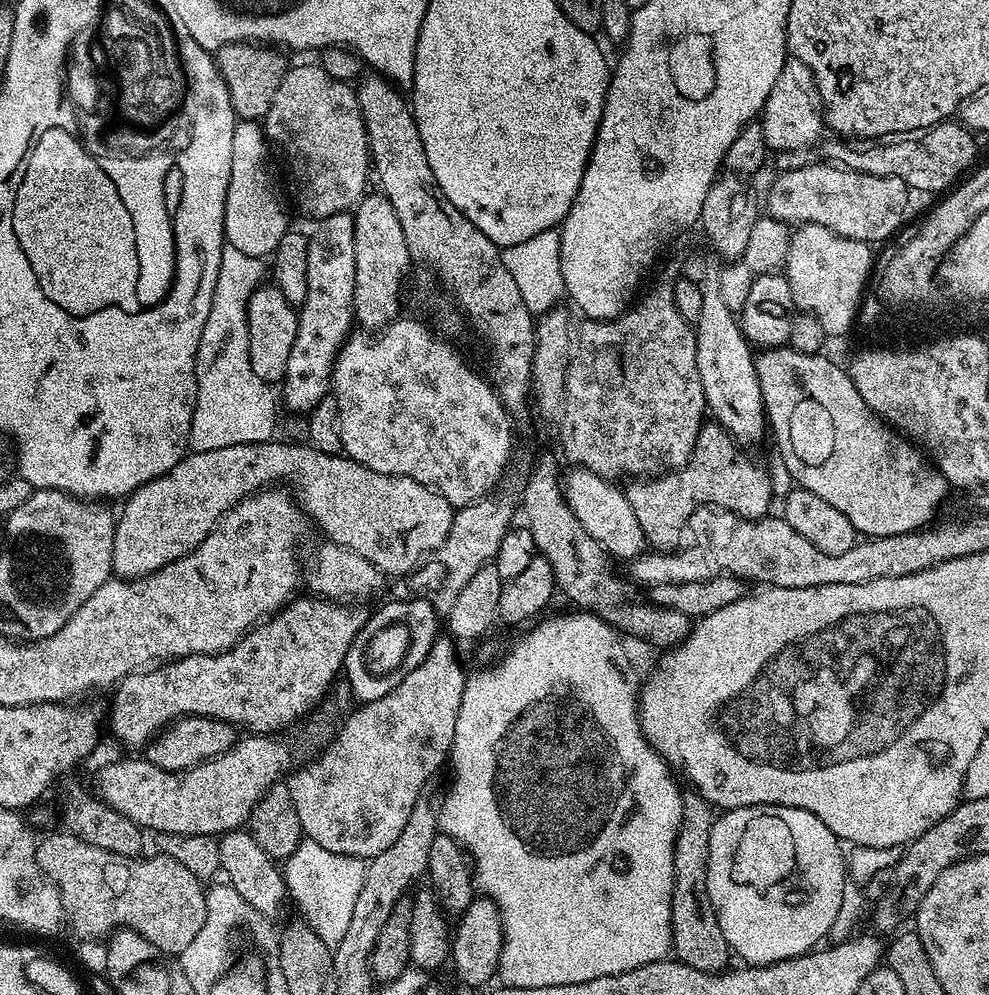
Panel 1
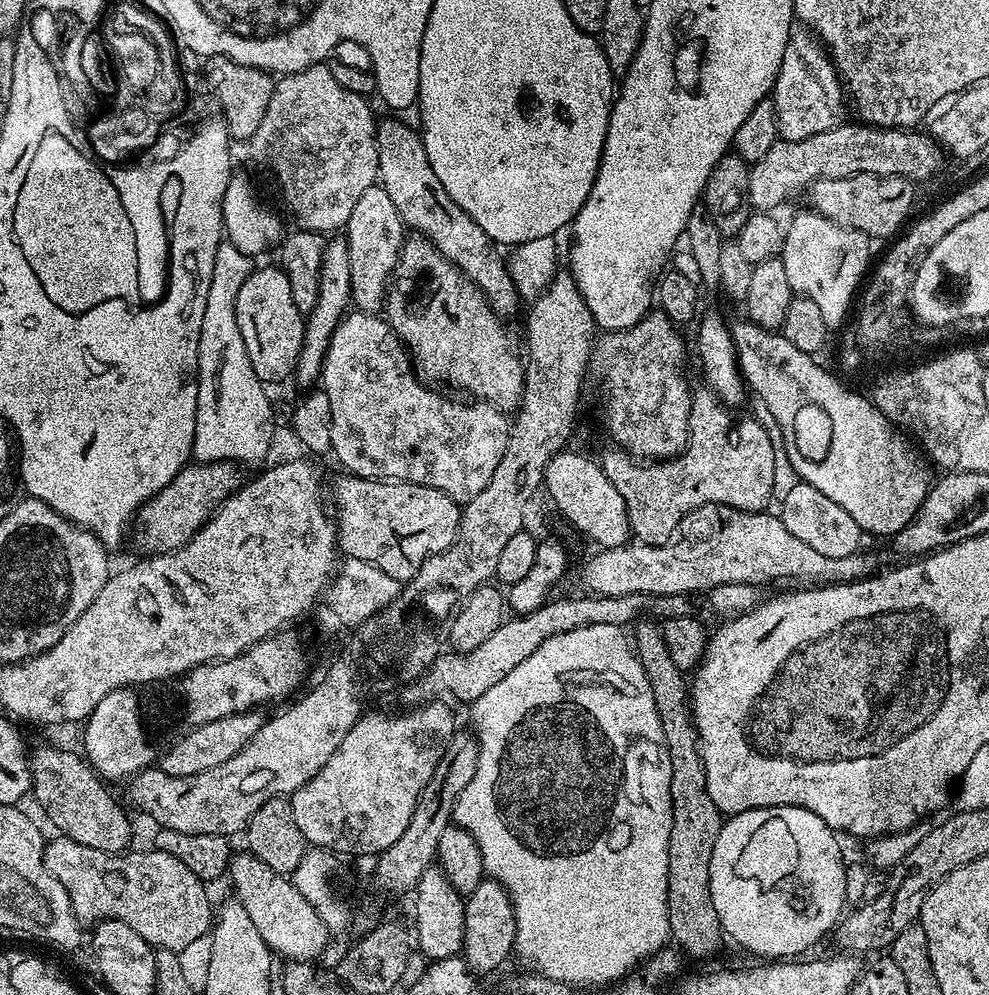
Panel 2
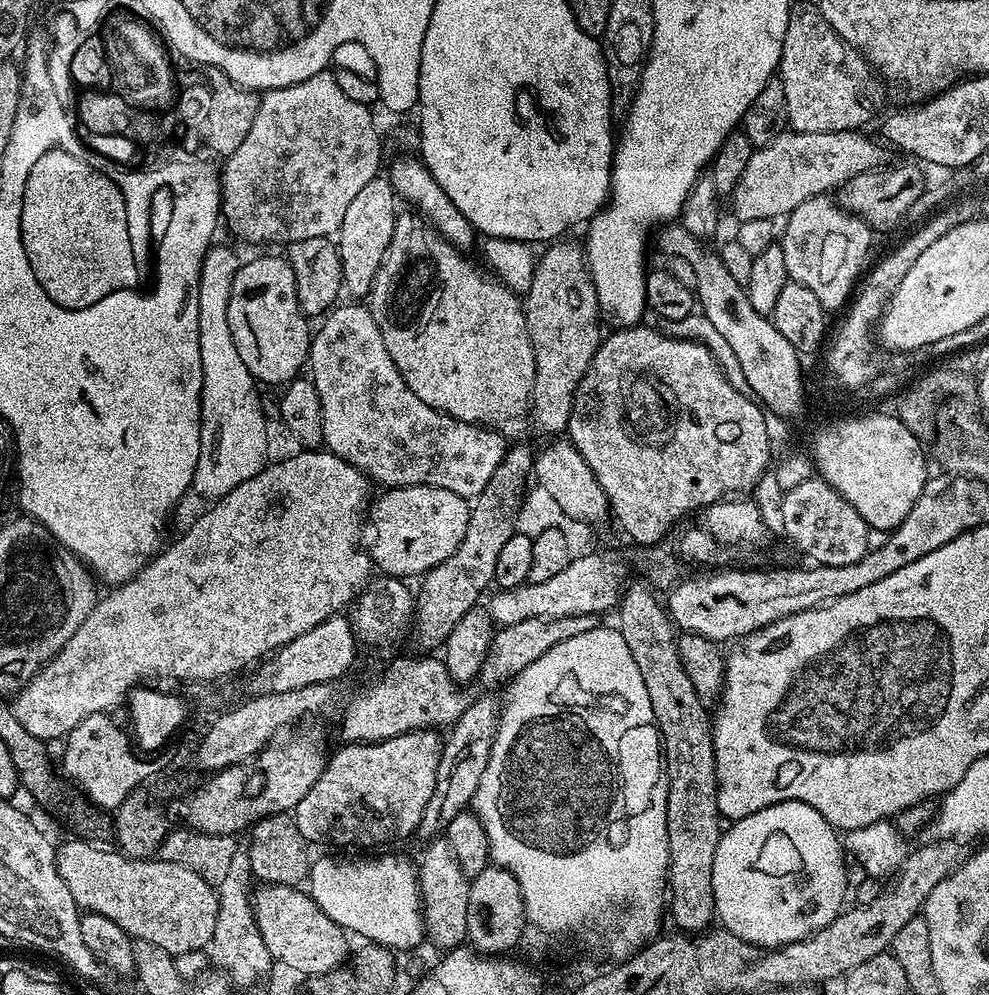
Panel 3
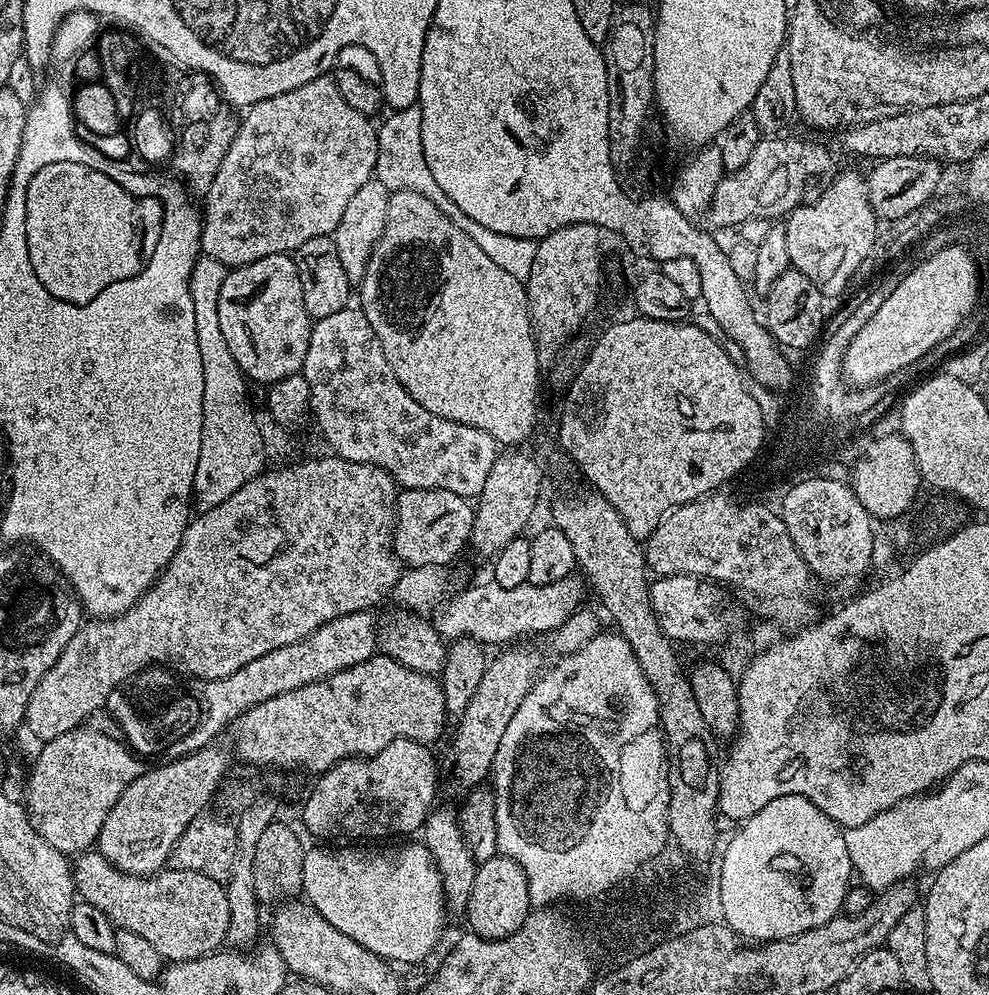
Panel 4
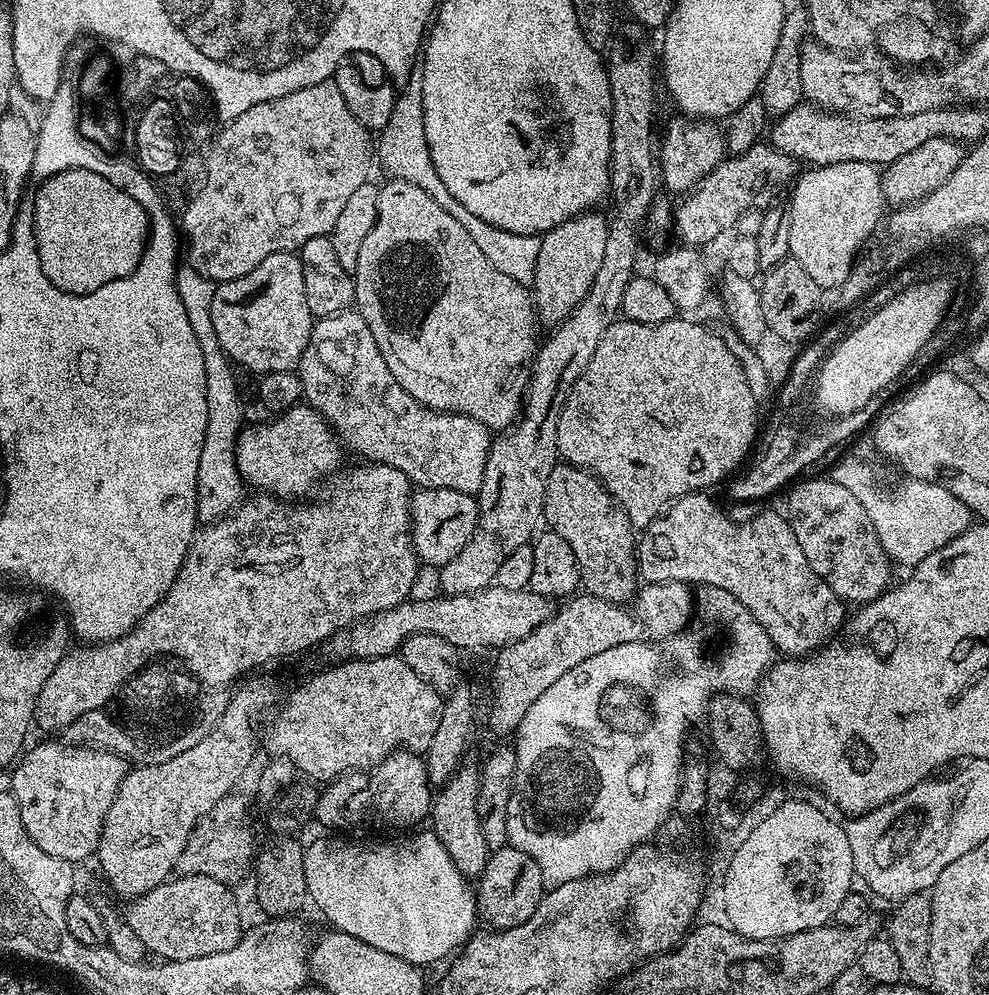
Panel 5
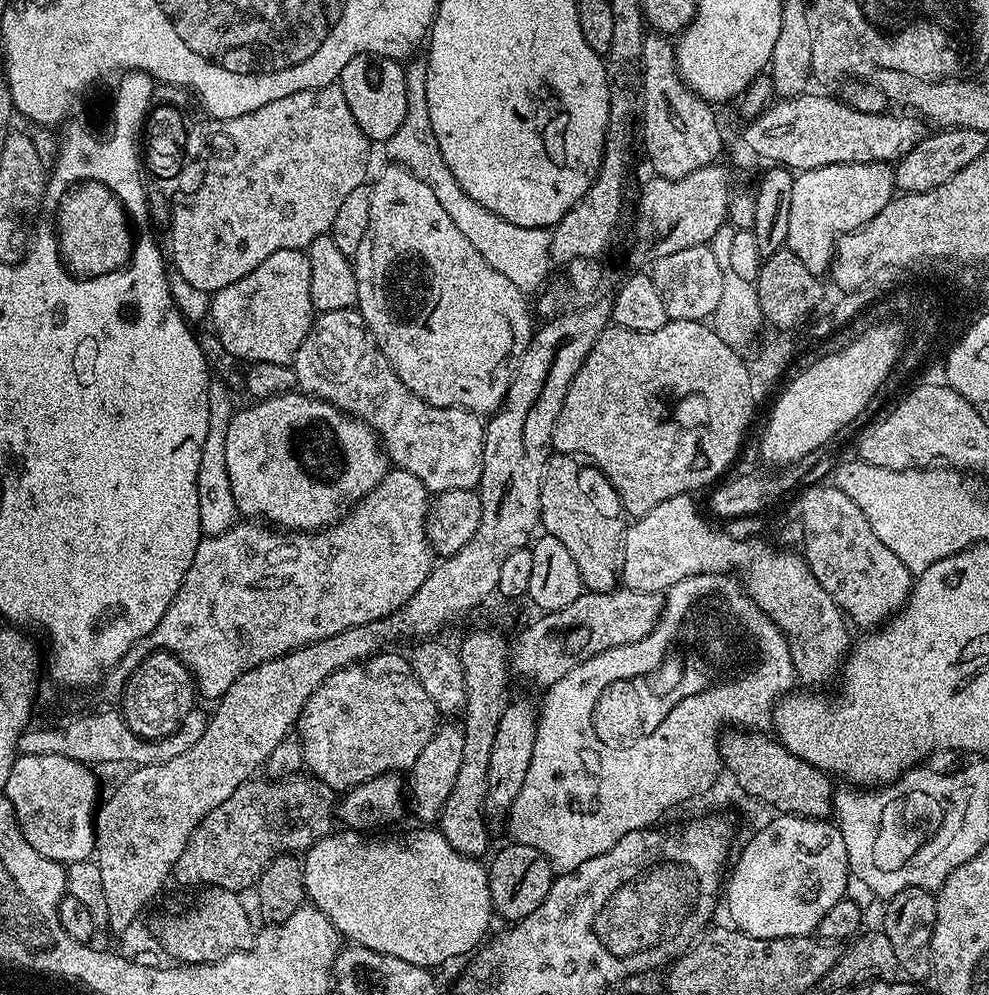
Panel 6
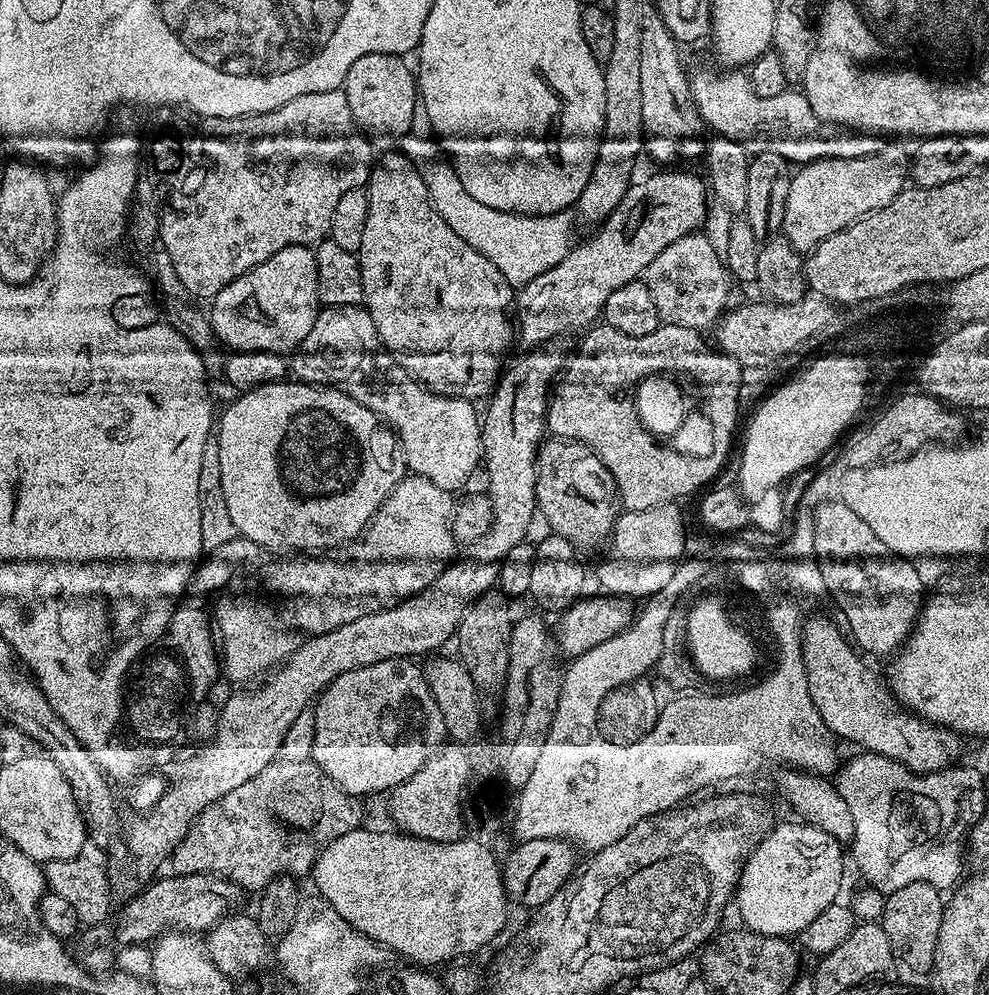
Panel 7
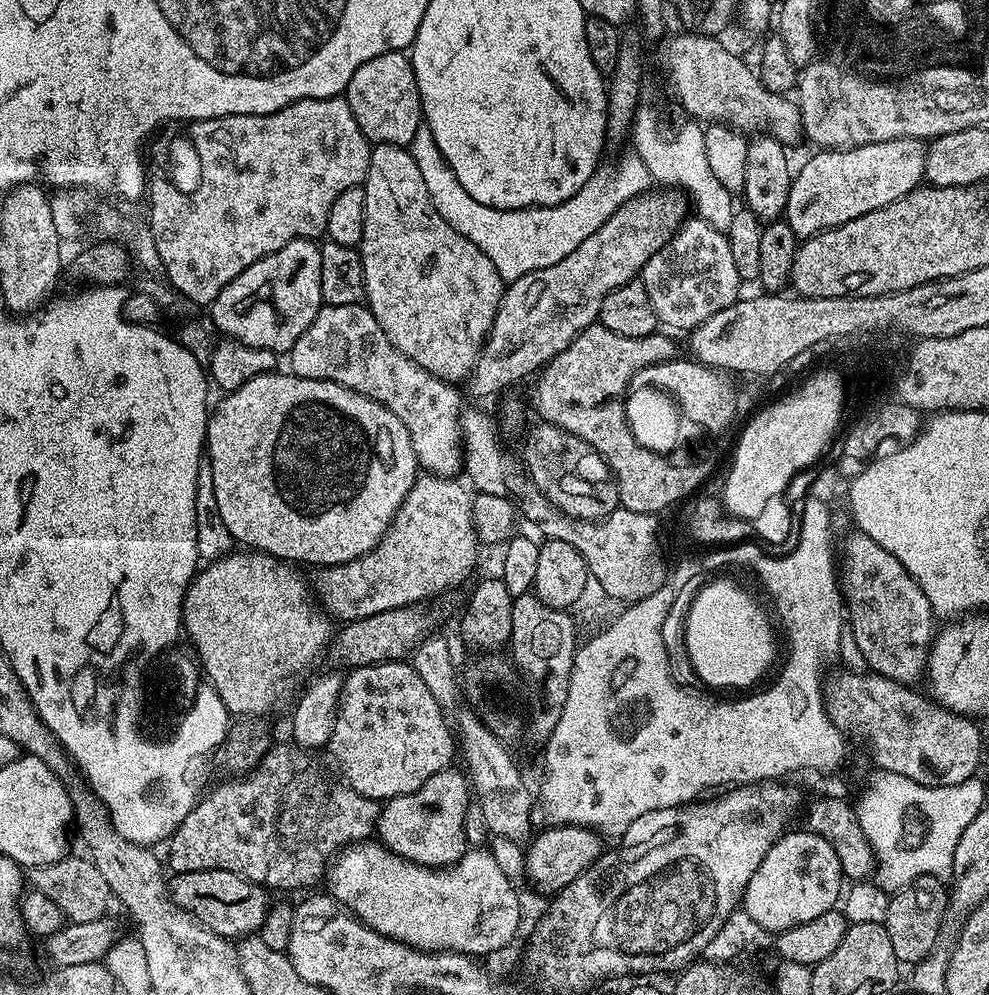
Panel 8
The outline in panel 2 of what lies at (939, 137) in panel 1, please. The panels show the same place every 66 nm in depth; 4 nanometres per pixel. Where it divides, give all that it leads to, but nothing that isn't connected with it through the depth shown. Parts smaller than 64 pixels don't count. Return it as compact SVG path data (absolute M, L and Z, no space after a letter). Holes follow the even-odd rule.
M841 122L822 134L801 140L777 139L770 151L751 165L748 202L756 210L776 210L795 192L803 193L815 180L851 176L901 176L913 182L928 180L946 161L946 153L927 131L878 128L871 124Z

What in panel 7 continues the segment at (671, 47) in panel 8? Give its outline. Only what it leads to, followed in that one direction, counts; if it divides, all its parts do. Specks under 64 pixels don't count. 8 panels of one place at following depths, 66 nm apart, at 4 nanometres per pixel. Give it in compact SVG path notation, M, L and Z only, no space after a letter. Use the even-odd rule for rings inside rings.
M724 70L721 73L721 76L715 76L712 72L692 72L690 76L692 101L705 125L717 136L750 146L753 153L773 152L786 158L793 166L826 158L866 158L881 151L879 135L859 130L825 130L821 127L803 91L785 90L782 94L759 96L754 94L752 84L743 71Z

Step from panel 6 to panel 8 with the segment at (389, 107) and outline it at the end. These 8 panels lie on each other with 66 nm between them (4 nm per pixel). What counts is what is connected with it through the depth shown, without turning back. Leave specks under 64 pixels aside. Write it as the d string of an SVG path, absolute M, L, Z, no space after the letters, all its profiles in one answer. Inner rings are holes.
M403 51L378 54L370 62L362 62L354 70L346 89L346 99L354 114L354 122L373 145L411 145L414 134L422 126L418 82L414 78L411 59Z

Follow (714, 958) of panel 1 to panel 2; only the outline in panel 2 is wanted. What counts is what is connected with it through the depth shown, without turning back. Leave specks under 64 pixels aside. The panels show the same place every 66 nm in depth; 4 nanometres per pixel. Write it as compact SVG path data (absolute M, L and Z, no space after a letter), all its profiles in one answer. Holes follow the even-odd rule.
M644 618L635 625L635 628L634 652L640 657L640 664L644 667L648 685L652 687L656 709L660 712L660 723L664 725L662 743L670 754L670 802L672 803L670 850L668 851L670 940L685 957L693 956L696 960L704 960L719 950L720 940L722 941L718 910L714 910L714 898L710 898L710 858L714 854L714 842L718 842L722 813L718 810L718 806L714 806L714 798L710 798L706 790L706 772L700 757L700 742L696 738L696 728L692 724L690 686L686 681L685 673L681 672L678 666L674 666L672 652L666 650L664 634L659 623Z

